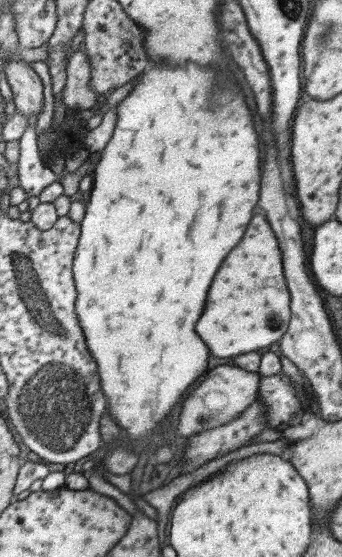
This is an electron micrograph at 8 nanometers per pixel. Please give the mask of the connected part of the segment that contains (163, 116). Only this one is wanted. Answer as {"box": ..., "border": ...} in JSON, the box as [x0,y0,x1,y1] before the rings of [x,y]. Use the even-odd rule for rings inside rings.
{"box":[71,61,260,440],"border":[[[156,61],[154,64],[150,63],[139,74],[140,78],[132,86],[130,94],[118,102],[116,122],[114,122],[110,140],[100,151],[96,164],[92,165],[90,195],[88,201],[84,203],[84,218],[80,222],[79,237],[71,266],[76,291],[74,301],[76,318],[84,333],[86,348],[97,364],[100,388],[107,402],[106,411],[111,414],[122,430],[126,430],[131,440],[136,440],[136,436],[152,434],[152,430],[170,416],[170,412],[174,410],[174,404],[184,396],[184,392],[200,380],[202,372],[206,372],[208,350],[204,348],[202,340],[196,336],[194,322],[202,312],[206,290],[212,282],[214,272],[220,266],[220,260],[224,260],[224,256],[232,250],[232,246],[238,244],[252,216],[252,208],[256,206],[256,200],[258,200],[258,172],[260,172],[258,138],[252,126],[252,116],[244,104],[242,92],[230,80],[228,84],[224,84],[220,92],[212,94],[218,80],[214,72],[208,70],[206,66],[188,63],[182,66],[168,66]]]}

